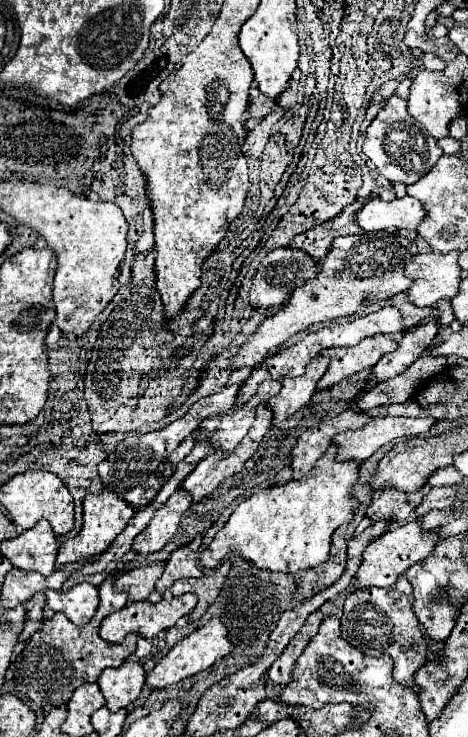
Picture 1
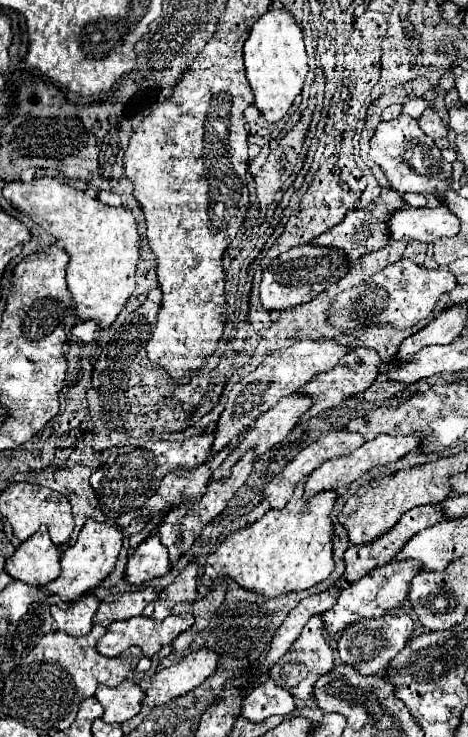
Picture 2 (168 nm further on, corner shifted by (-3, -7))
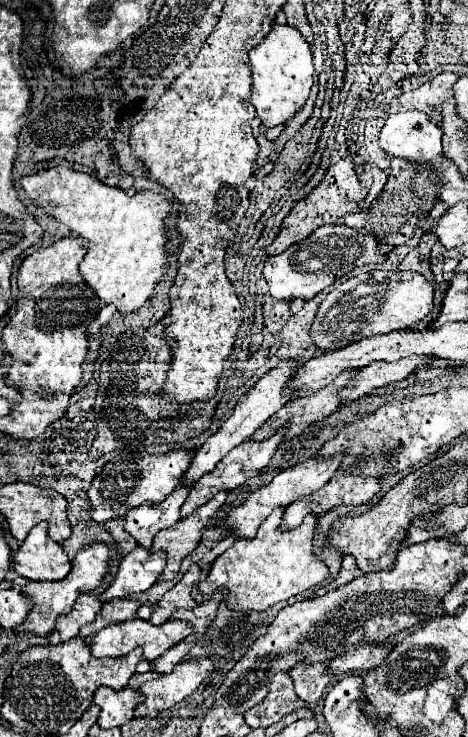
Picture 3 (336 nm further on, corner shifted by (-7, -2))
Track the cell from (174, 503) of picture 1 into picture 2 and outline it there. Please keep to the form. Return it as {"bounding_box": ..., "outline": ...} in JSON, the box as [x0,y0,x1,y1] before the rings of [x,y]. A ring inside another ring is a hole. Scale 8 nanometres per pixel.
{"bounding_box":[125,536,169,586],"outline":[[[149,536],[141,542],[127,560],[125,580],[133,586],[139,586],[151,578],[165,576],[169,572],[169,556],[165,546],[159,542],[159,536]]]}

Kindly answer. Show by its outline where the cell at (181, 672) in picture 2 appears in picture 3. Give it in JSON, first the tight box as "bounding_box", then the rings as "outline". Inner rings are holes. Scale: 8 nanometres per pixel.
{"bounding_box":[135,657,213,717],"outline":[[[195,657],[177,663],[173,673],[159,675],[157,679],[143,683],[139,691],[145,695],[145,701],[135,709],[135,717],[155,717],[163,709],[169,709],[175,703],[183,701],[211,671],[213,661],[209,657]]]}

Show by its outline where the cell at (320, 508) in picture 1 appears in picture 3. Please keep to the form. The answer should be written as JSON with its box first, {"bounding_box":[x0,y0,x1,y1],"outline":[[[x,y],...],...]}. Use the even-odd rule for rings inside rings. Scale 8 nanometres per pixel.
{"bounding_box":[201,509,329,611],"outline":[[[285,509],[273,511],[259,527],[253,539],[235,541],[223,555],[219,555],[203,583],[201,593],[215,589],[227,589],[227,607],[235,611],[263,611],[277,601],[287,601],[297,593],[303,593],[329,577],[329,569],[313,555],[313,537],[317,529],[317,515],[307,515],[293,531],[281,529]]]}

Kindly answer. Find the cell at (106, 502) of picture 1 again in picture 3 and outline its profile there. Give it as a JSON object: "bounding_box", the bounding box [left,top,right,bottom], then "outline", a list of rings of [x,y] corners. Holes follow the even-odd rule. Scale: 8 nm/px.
{"bounding_box":[17,543,109,635],"outline":[[[91,543],[91,545],[81,547],[77,551],[77,555],[75,555],[75,559],[73,559],[71,565],[73,567],[71,567],[69,575],[65,579],[61,579],[61,581],[55,581],[55,583],[37,583],[37,581],[31,581],[31,583],[27,583],[21,589],[23,595],[29,595],[33,599],[33,609],[29,611],[25,623],[21,627],[17,627],[19,633],[21,631],[31,631],[35,635],[47,635],[47,633],[51,633],[55,629],[55,625],[53,625],[55,619],[59,615],[69,613],[71,607],[73,607],[73,603],[77,601],[77,597],[81,593],[95,591],[101,585],[107,569],[109,569],[109,545],[107,543]]]}

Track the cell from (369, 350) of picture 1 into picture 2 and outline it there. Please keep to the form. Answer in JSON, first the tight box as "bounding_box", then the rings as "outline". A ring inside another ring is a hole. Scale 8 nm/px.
{"bounding_box":[299,348,381,420],"outline":[[[355,348],[355,350],[351,350],[349,354],[345,354],[345,356],[337,362],[337,366],[335,366],[333,370],[325,372],[325,374],[321,374],[321,376],[315,376],[309,384],[305,384],[305,388],[299,388],[299,394],[307,394],[307,396],[313,400],[311,408],[303,414],[301,420],[313,418],[313,416],[317,416],[317,414],[333,408],[333,406],[341,404],[345,398],[367,390],[367,388],[375,382],[377,374],[379,374],[379,372],[377,372],[377,362],[381,362],[381,358],[379,358],[377,352],[367,350],[367,348]]]}

